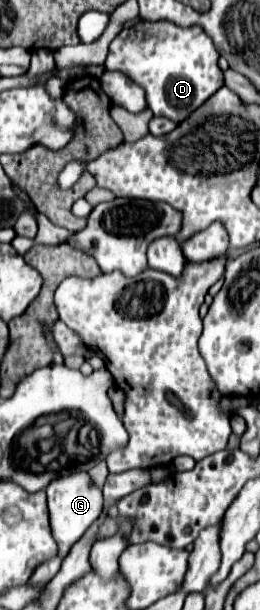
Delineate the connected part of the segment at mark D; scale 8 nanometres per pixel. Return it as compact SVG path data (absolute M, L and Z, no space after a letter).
M141 21L133 29L123 29L113 39L105 67L111 71L121 71L131 81L141 85L147 93L147 107L153 115L181 123L223 87L225 77L217 61L219 53L201 27L181 29L167 21Z

